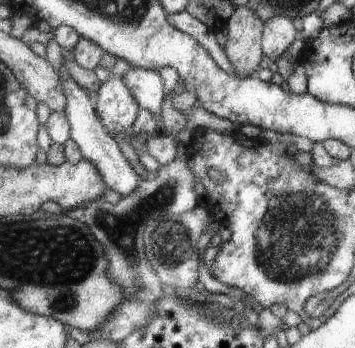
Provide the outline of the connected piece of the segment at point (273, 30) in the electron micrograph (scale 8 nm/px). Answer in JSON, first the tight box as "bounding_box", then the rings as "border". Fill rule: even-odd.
{"bounding_box":[263,16,296,60],"border":[[[275,16],[265,22],[263,51],[265,56],[276,60],[290,48],[296,39],[296,26],[289,16]]]}

